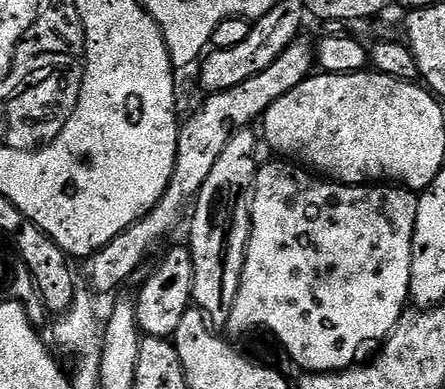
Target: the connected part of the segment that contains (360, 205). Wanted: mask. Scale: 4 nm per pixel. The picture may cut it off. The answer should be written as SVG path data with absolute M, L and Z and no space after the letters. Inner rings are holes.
M273 159L267 165L261 165L256 171L256 182L252 184L252 230L248 236L248 250L244 256L242 277L234 307L230 311L227 332L247 334L256 321L270 331L280 333L288 344L289 358L297 361L304 371L314 373L338 373L349 368L357 360L360 348L367 341L383 342L393 327L400 321L400 316L409 304L408 288L410 287L410 255L414 239L414 223L418 215L418 197L411 189L397 187L392 183L366 185L341 185L320 175L313 175L307 168L284 159Z

